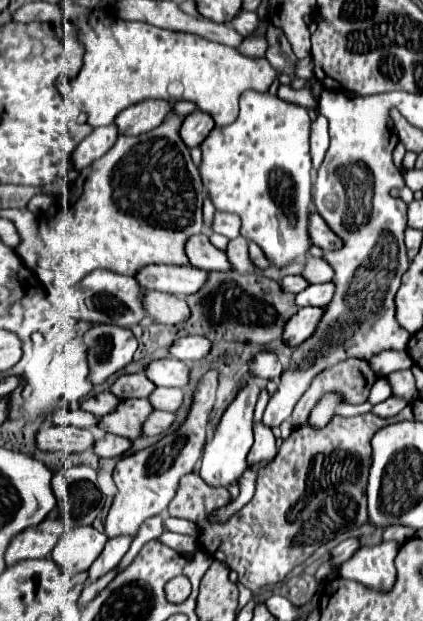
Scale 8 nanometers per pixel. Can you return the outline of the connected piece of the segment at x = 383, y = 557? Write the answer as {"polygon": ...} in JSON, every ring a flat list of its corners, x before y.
{"polygon":[[395,540,381,542,377,546,361,546,345,564,339,568,339,576,361,582,363,586,389,590,395,582,395,556,399,544]]}

